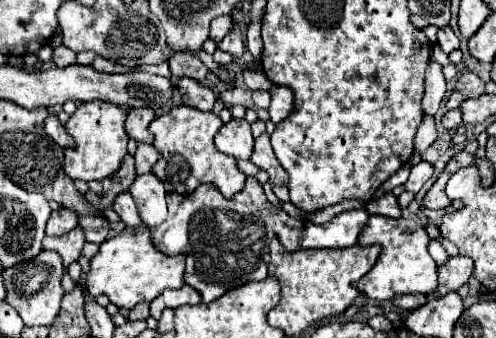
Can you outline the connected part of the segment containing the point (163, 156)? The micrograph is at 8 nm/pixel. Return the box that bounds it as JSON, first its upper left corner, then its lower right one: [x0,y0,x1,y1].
[150,105,246,199]

